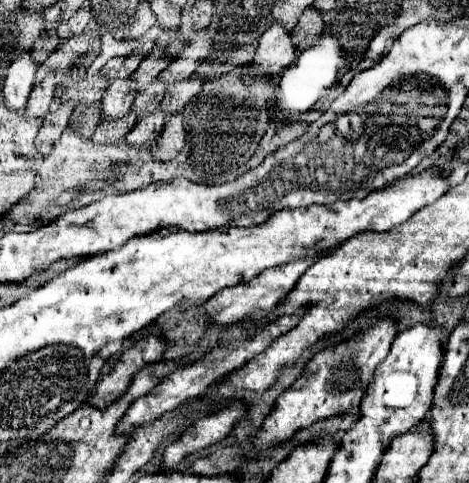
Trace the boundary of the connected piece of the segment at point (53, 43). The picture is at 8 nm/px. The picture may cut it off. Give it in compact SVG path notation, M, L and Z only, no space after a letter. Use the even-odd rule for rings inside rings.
M43 33L43 35L39 37L39 41L37 41L39 51L37 51L37 49L33 49L33 51L31 51L31 53L33 53L33 57L35 57L35 61L37 61L37 63L45 61L45 57L47 57L51 51L55 51L55 47L57 47L59 43L61 43L61 41L57 39L57 35L51 35L51 37L49 37L49 35L45 35L45 33Z

